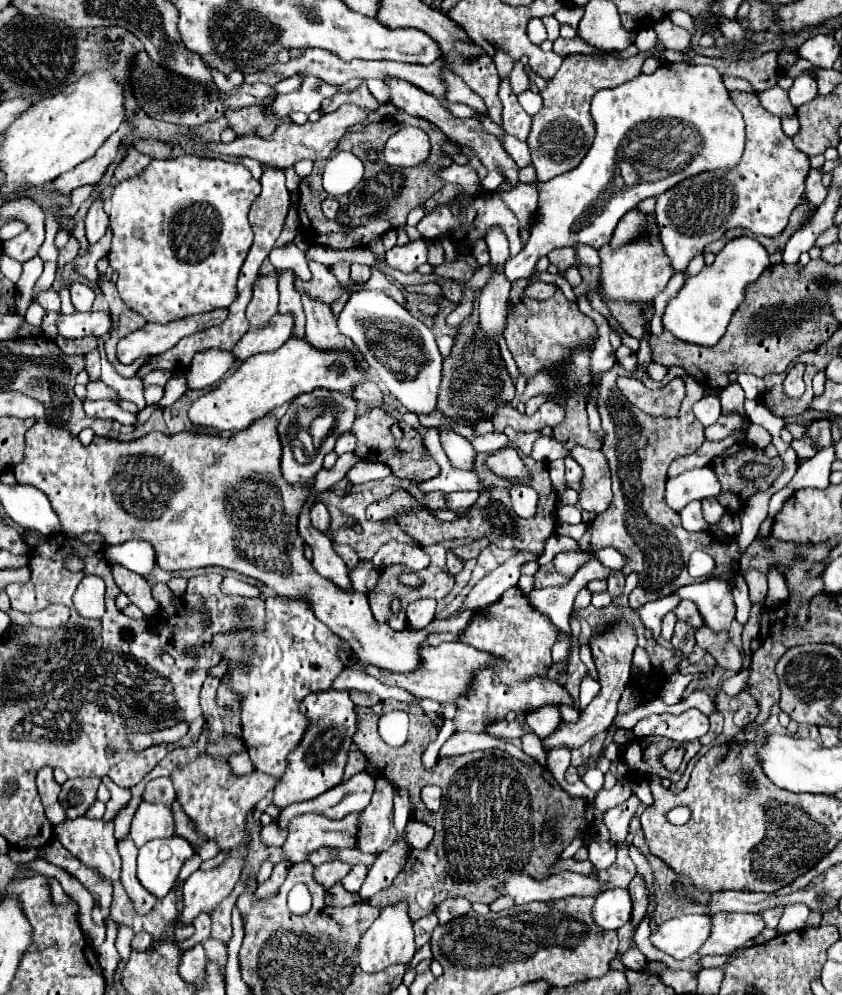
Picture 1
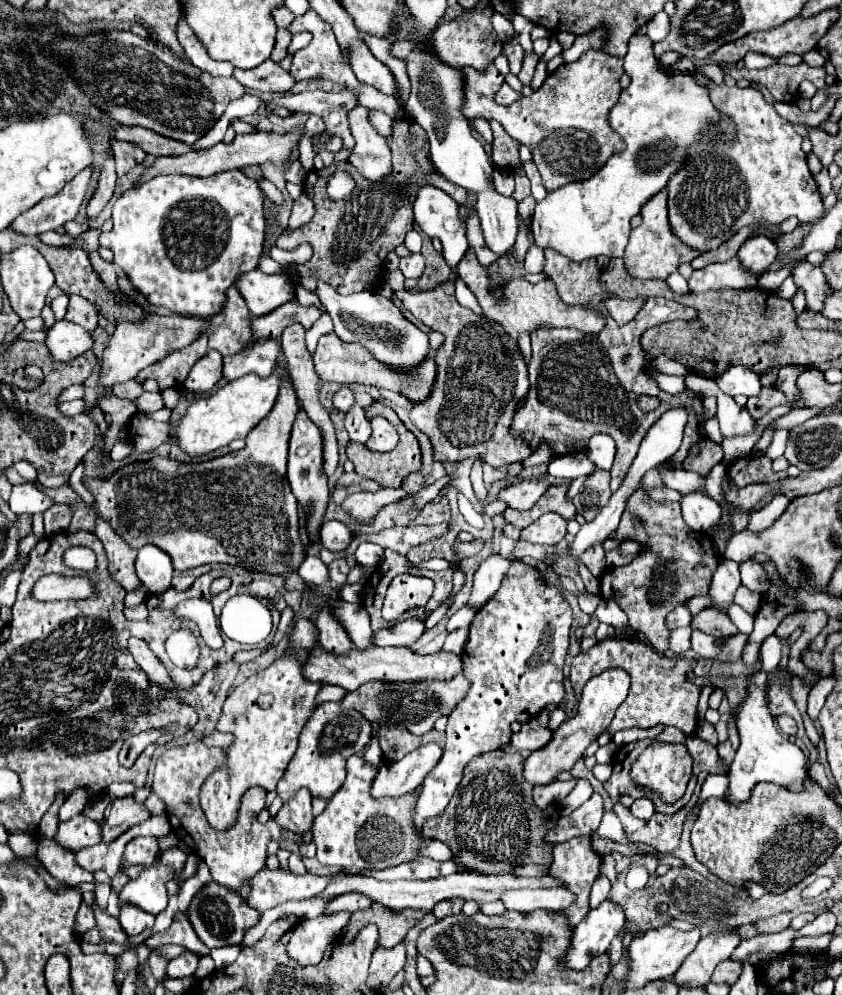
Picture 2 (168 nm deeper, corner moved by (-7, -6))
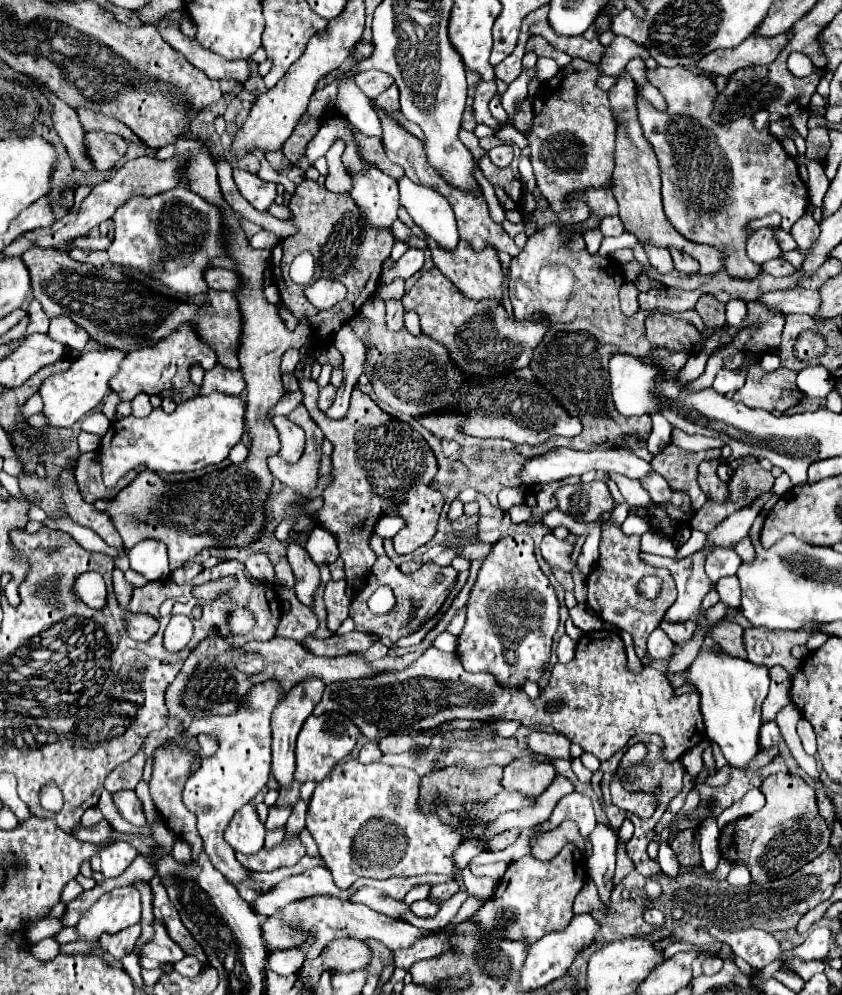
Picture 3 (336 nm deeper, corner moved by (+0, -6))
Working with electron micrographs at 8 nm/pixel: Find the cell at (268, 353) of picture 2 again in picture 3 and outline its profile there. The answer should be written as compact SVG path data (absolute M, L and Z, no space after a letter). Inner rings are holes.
M215 365L211 371L205 373L199 395L209 395L211 391L225 393L225 395L241 395L243 389L245 389L245 379L239 369L231 371L227 367Z

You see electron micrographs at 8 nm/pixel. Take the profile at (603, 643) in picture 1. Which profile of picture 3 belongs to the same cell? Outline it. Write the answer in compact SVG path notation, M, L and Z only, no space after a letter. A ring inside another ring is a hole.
M521 757L511 761L503 771L503 789L517 791L531 799L541 795L555 779L555 769L549 763L537 763L531 757Z

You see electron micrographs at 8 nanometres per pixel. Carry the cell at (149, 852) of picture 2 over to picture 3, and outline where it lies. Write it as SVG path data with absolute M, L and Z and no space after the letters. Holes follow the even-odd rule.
M113 843L101 851L101 875L119 877L131 861L137 857L137 851L129 843Z

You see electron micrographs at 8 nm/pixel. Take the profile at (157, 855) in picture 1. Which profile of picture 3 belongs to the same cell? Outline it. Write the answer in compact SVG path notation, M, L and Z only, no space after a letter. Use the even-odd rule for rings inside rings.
M121 887L101 895L101 899L93 903L93 907L89 907L89 911L85 911L85 915L81 915L79 923L75 925L79 937L77 941L95 943L103 933L113 935L139 923L141 921L139 899L141 895L135 887Z

